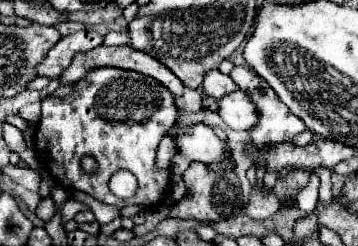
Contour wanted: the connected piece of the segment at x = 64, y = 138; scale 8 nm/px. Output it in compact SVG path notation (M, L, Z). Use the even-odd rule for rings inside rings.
M95 68L75 84L71 96L49 96L41 102L41 120L33 140L35 154L49 176L65 190L87 192L99 202L115 208L133 204L143 210L159 208L165 202L171 184L171 170L157 168L157 146L175 124L177 114L179 108L175 106L171 92L155 78L121 68ZM85 154L95 156L99 162L97 174L89 176L81 168L81 158ZM117 170L131 170L139 180L137 194L129 200L113 196L107 188L111 174Z

